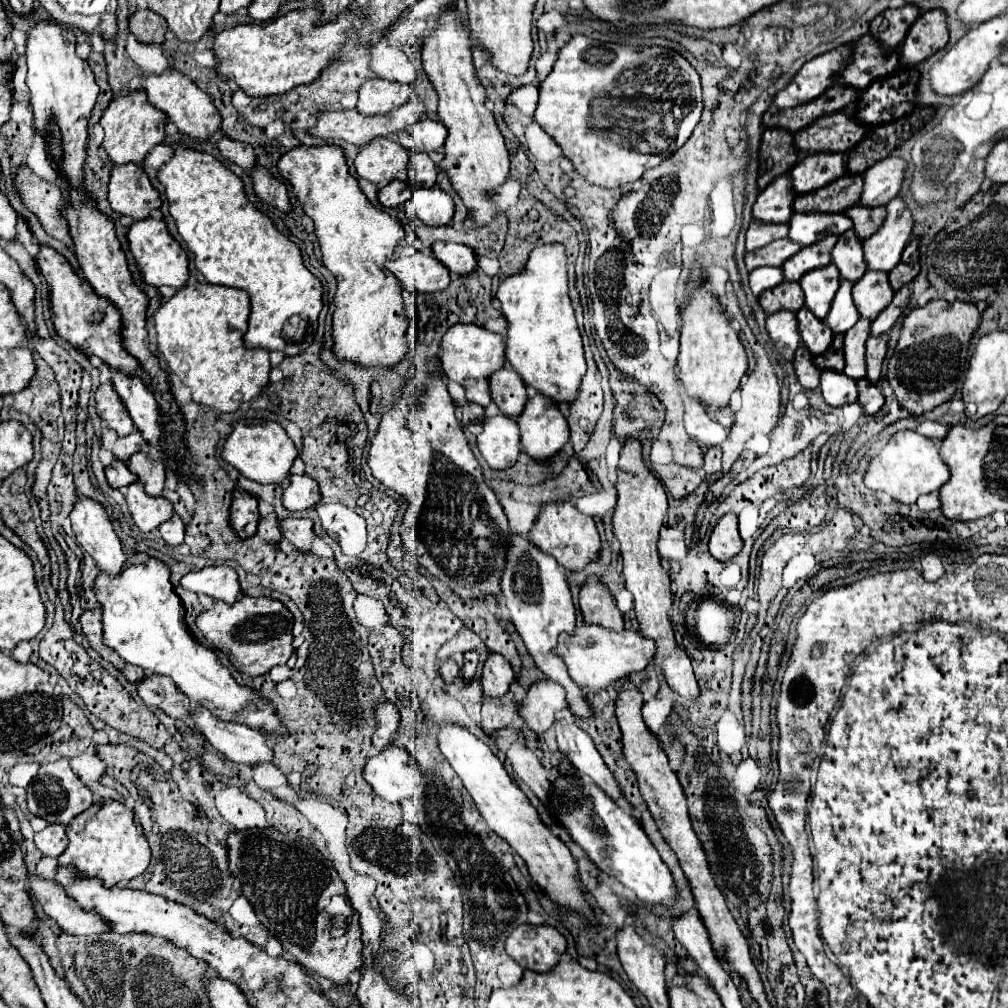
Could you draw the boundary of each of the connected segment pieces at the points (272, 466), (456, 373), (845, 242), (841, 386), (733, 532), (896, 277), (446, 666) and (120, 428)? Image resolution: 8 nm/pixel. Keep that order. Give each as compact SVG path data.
M236 422L232 434L224 444L222 456L226 462L236 466L242 476L258 484L280 484L290 476L290 468L294 464L294 458L298 456L298 450L296 444L286 434L286 430L276 422L264 422L264 424Z
M454 324L442 336L440 348L442 348L440 366L442 366L442 372L446 374L446 378L462 384L466 388L466 398L470 402L488 406L492 402L490 390L488 390L488 378L492 372L500 370L506 362L504 338L500 334L494 334L494 332L490 332L482 326L476 326L476 324Z
M848 230L840 236L832 250L832 262L838 266L840 276L846 280L860 280L866 272L866 262L864 262L864 252L862 252L862 242L856 238L854 230Z
M822 370L820 390L830 406L844 406L848 402L856 402L858 398L856 382L852 382L852 378L848 378L846 374L834 370Z
M724 514L712 530L710 536L710 554L726 562L742 550L742 538L738 534L738 518L734 514Z
M914 238L906 246L900 264L890 272L890 284L892 284L894 290L898 290L902 284L912 282L918 276L918 272L920 272L920 252L918 252L918 248L920 248L920 240Z
M446 660L446 662L440 664L440 676L442 676L444 682L452 682L458 674L460 674L460 668L454 660Z
M110 380L100 384L100 388L96 390L96 406L104 426L116 430L120 436L128 436L134 432L134 422L126 406L120 402L120 396L116 394Z

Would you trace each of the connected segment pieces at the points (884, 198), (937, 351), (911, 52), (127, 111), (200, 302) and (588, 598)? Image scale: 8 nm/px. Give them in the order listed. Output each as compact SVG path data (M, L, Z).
M888 156L864 172L864 192L860 204L884 206L888 204L902 186L906 160L900 156Z
M942 298L930 300L906 316L898 346L888 364L888 380L900 406L920 416L952 398L962 384L960 374L968 368L968 348L978 324L980 318L974 304L958 300L948 304Z
M934 8L924 12L910 28L904 38L904 46L900 48L902 66L914 66L944 48L948 42L948 26L946 12L942 8Z
M138 90L130 96L118 96L108 104L108 110L104 112L100 126L104 130L104 140L102 148L108 152L110 160L114 164L142 164L148 152L164 140L164 124L166 124L166 114L156 110L144 90Z
M212 284L184 286L156 310L154 322L160 352L184 386L192 390L196 404L220 412L236 412L242 402L254 400L268 386L268 350L248 350L242 340L248 330L248 314L248 294Z
M592 578L582 588L580 610L582 610L584 624L598 624L616 632L624 630L624 620L616 608L614 598L598 578Z

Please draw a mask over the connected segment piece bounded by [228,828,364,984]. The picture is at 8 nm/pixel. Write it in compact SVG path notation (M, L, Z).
M276 828L236 830L228 834L230 872L240 878L242 894L254 906L260 922L278 936L284 950L302 966L336 984L348 984L350 974L358 972L362 958L362 940L358 914L338 938L332 936L330 914L326 906L332 896L346 896L344 882L338 878L330 860L308 842L290 838Z

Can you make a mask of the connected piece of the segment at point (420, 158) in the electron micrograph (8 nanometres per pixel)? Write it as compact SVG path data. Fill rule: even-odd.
M412 152L410 164L414 164L414 182L426 188L432 188L436 184L438 178L438 170L436 164L430 160L428 154L424 152Z

